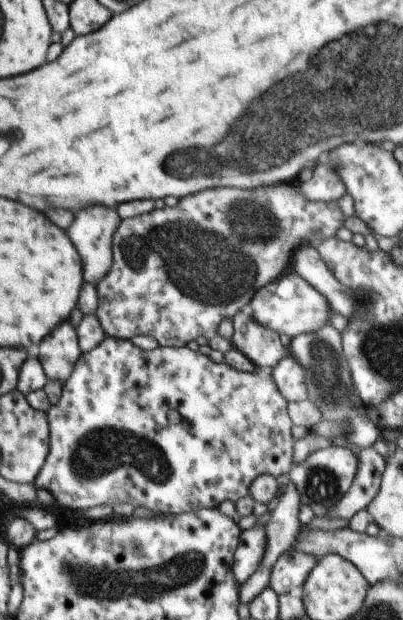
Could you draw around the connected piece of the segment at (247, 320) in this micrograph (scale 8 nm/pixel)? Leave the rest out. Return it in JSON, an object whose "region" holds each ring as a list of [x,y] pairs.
{"region":[[[249,310],[233,316],[233,327],[234,334],[231,339],[233,348],[244,354],[256,367],[271,370],[278,366],[278,364],[282,362],[282,358],[286,356],[286,348],[280,344],[278,332],[264,328],[264,326],[252,316]]]}

